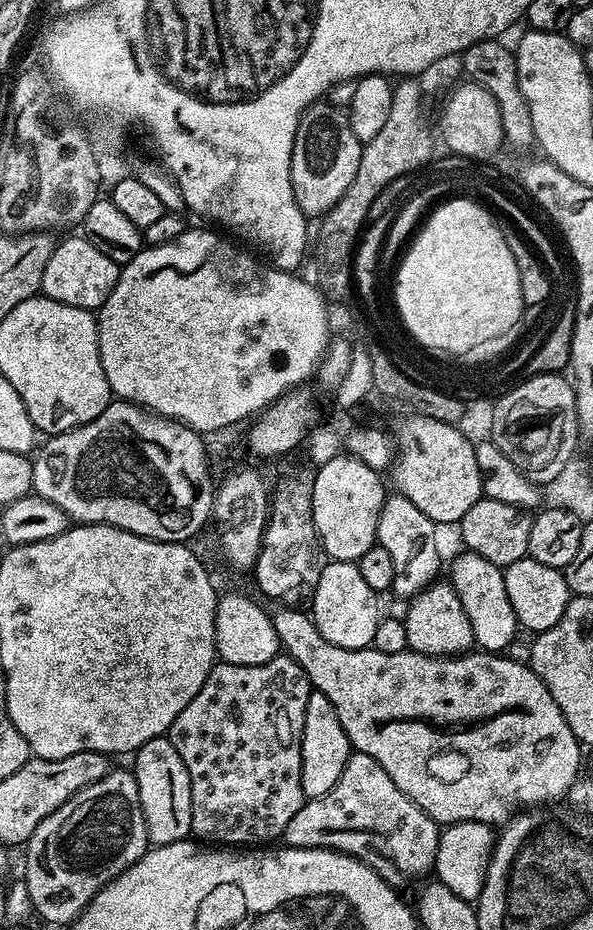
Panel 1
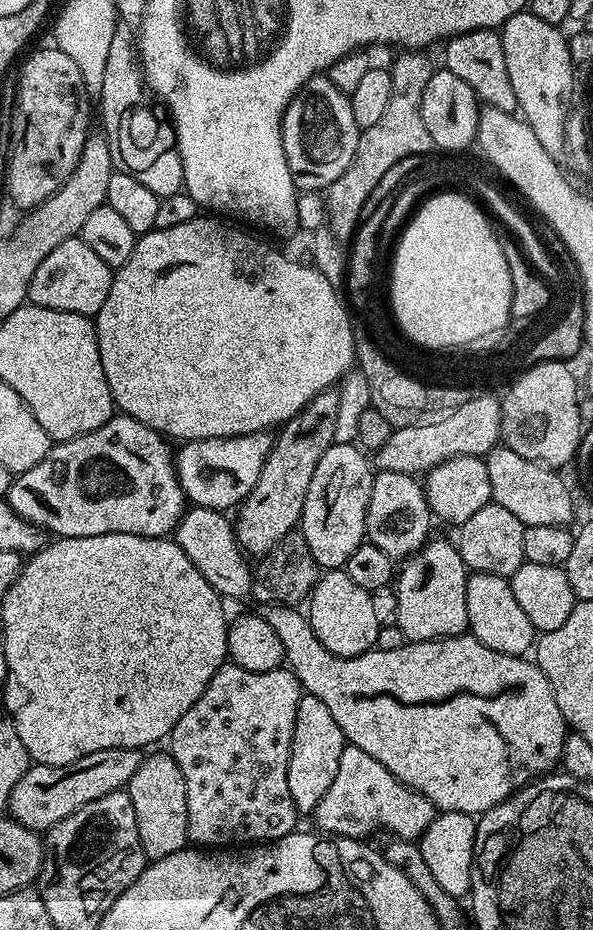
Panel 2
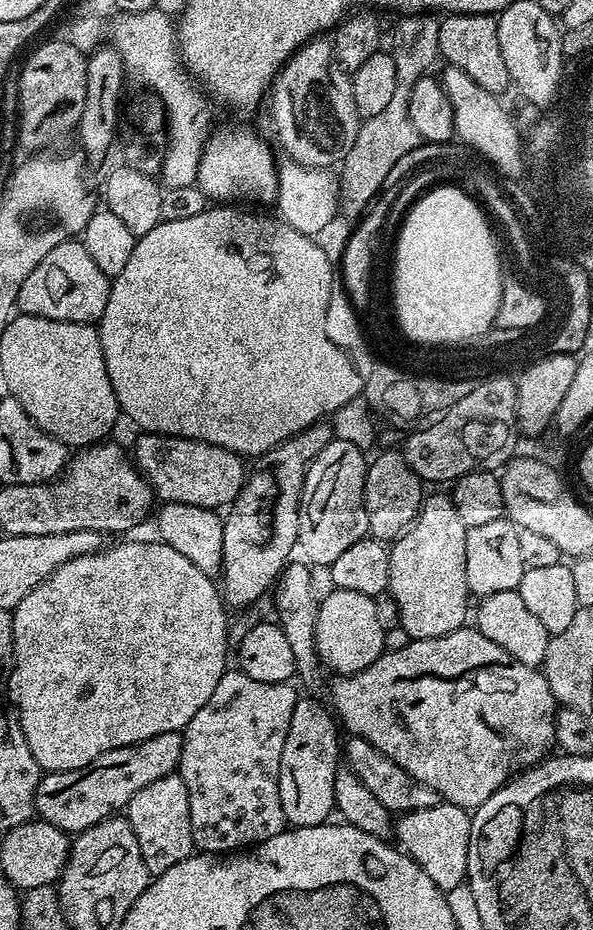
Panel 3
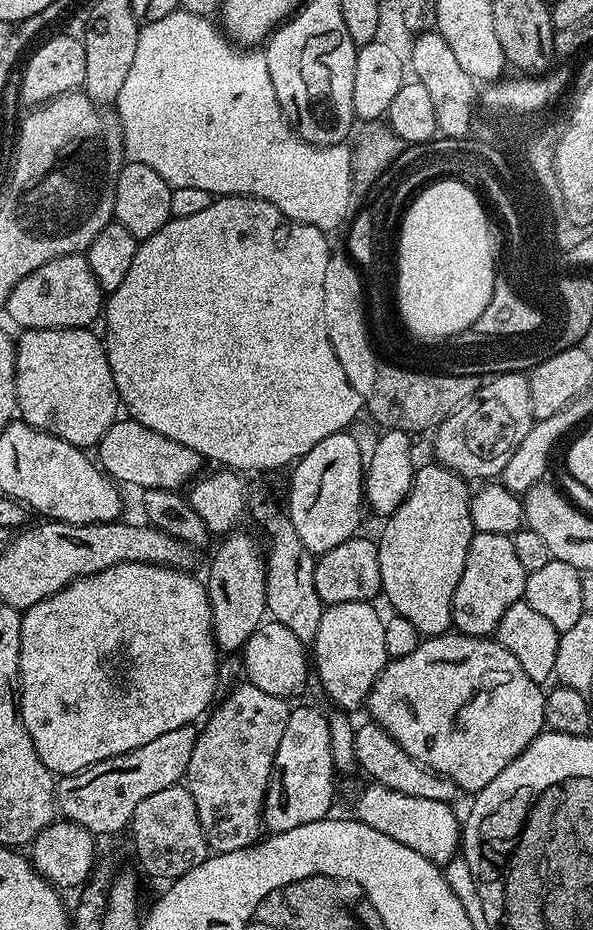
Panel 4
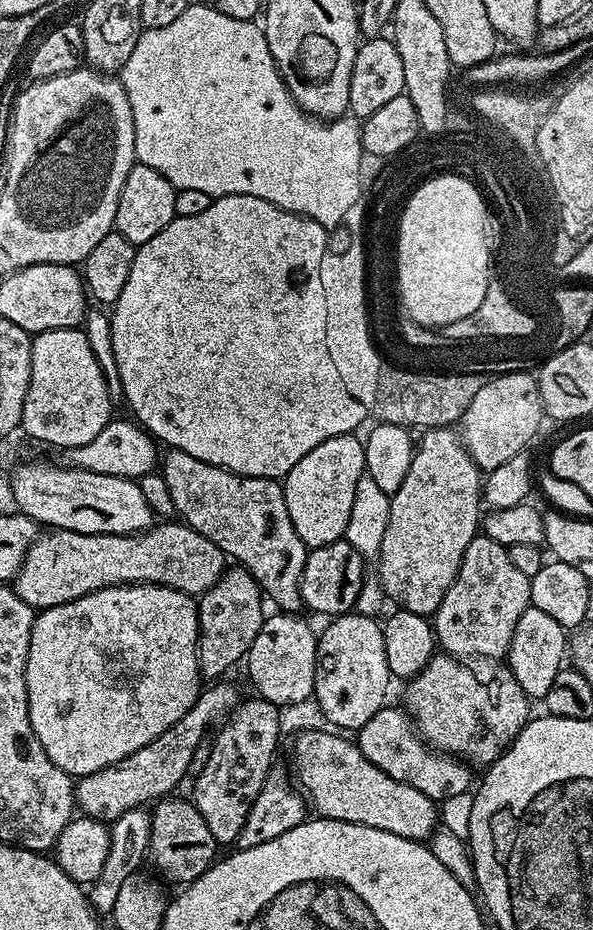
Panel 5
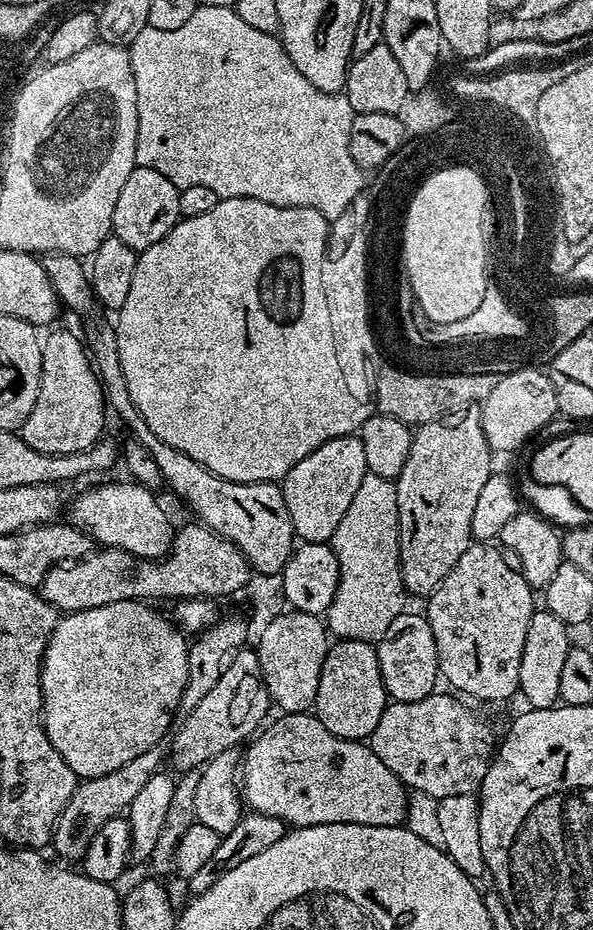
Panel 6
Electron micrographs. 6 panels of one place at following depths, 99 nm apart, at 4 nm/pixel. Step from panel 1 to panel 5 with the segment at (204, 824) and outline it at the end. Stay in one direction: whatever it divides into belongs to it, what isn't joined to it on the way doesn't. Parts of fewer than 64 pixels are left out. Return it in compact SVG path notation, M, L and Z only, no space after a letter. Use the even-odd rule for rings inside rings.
M259 698L241 699L240 703L232 710L231 714L223 721L221 731L217 731L216 741L213 744L210 758L201 772L195 776L195 784L190 795L196 805L198 814L202 814L210 834L214 834L217 845L231 845L244 826L246 816L250 814L250 806L254 806L254 798L262 790L268 777L268 771L273 768L276 756L276 747L280 744L280 712L281 709L269 700Z

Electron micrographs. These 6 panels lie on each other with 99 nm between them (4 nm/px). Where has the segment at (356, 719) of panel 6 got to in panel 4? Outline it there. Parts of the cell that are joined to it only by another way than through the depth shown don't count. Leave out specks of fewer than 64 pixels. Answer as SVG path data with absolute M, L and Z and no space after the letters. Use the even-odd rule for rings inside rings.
M363 600L362 602L338 602L324 608L321 622L318 625L318 632L314 649L314 674L320 680L320 688L330 699L335 707L340 710L353 710L367 701L368 695L372 692L374 682L382 674L385 664L390 657L386 650L386 634L384 633L383 615L376 613L375 603Z

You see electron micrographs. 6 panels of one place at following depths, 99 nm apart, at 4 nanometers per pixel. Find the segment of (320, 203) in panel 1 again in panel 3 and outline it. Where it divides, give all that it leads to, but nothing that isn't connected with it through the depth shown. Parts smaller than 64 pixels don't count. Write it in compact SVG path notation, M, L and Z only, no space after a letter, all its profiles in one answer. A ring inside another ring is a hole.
M313 38L293 54L274 81L271 100L272 124L287 159L307 168L331 169L350 154L361 121L354 106L352 77L336 61L331 39Z

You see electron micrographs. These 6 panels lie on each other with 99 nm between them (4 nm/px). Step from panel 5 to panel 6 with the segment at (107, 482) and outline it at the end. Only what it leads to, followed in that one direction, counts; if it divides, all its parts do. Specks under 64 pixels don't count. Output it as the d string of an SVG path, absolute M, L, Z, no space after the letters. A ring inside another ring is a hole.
M127 482L128 484L100 484L97 488L88 488L72 504L68 516L66 512L67 523L73 524L78 530L82 530L88 536L92 537L97 545L126 550L138 558L150 558L159 560L165 556L172 545L174 535L174 523L170 517L164 513L162 505L156 501L157 493L150 488L144 488L138 483Z

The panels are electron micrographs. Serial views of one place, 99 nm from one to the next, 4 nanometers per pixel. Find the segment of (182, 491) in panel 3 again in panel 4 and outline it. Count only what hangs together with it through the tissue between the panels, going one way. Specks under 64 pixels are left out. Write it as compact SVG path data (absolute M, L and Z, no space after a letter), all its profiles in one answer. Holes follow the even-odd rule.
M131 418L117 419L116 423L110 426L110 430L106 430L106 434L102 434L99 444L95 445L94 456L105 476L112 477L121 485L133 484L137 490L146 488L170 490L171 492L184 490L202 472L200 469L202 458L190 446L182 446L182 442L174 442L174 438L166 438L166 434L158 434L158 430L150 430L150 426L142 426L142 422Z

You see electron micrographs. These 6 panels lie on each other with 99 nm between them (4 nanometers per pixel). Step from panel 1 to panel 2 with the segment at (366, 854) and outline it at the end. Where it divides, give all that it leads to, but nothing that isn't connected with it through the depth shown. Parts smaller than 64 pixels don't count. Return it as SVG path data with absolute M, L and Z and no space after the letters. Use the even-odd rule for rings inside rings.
M348 744L338 758L338 774L330 782L330 790L322 798L314 813L315 827L333 836L368 838L371 832L385 828L393 837L415 841L434 822L438 809L422 794L406 786L378 758L370 758L366 750Z

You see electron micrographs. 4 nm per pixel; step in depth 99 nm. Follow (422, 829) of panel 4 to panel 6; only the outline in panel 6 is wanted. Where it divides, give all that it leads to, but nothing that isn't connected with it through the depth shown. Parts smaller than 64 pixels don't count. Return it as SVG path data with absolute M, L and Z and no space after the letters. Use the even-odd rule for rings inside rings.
M289 712L279 717L276 736L259 737L260 752L247 752L242 758L242 799L251 811L283 820L292 828L323 824L362 826L403 825L408 815L409 789L382 763L367 743L338 738L322 726L314 714Z

